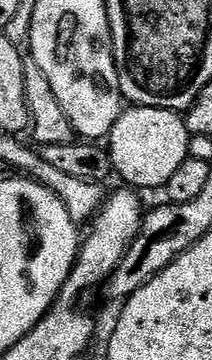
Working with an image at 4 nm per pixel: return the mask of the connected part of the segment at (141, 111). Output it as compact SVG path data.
M129 106L121 110L111 135L106 140L107 150L112 157L112 169L125 179L132 189L140 187L167 188L170 177L190 158L188 154L188 126L177 112L157 107Z

